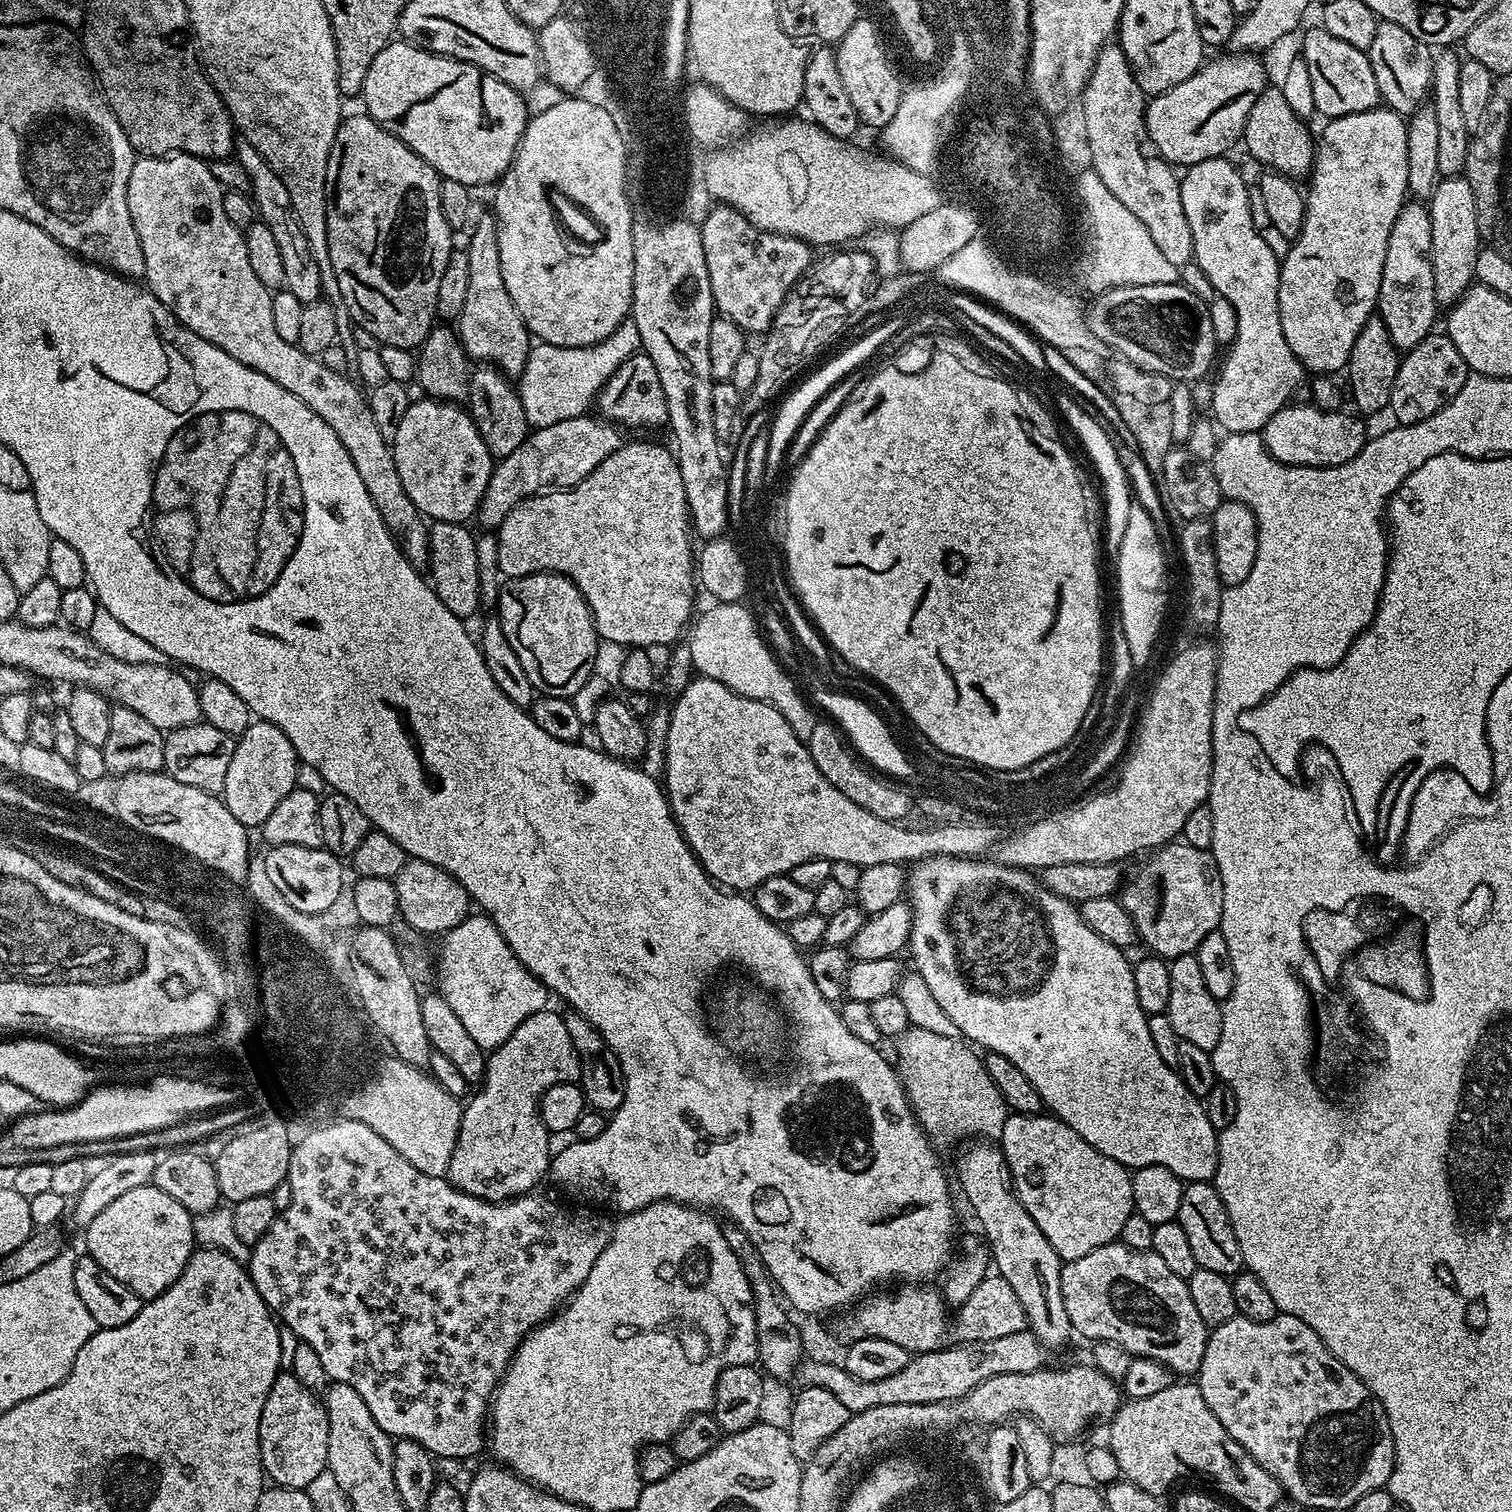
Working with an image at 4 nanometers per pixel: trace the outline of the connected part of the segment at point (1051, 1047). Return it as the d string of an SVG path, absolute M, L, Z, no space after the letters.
M931 856L928 860L915 861L906 876L906 903L912 918L907 951L912 952L912 960L916 963L914 972L926 982L935 1001L958 1026L965 1041L985 1053L993 1052L1002 1054L1002 1058L1010 1058L1010 1062L1014 1062L1014 1066L1018 1066L1018 1070L1030 1078L1034 1090L1038 1090L1041 1105L1054 1114L1057 1120L1070 1126L1070 1130L1086 1138L1094 1150L1106 1154L1106 1158L1114 1158L1114 1162L1129 1170L1142 1166L1166 1166L1166 1170L1174 1170L1174 1174L1178 1174L1178 1178L1185 1182L1211 1181L1218 1166L1218 1130L1210 1126L1210 1118L1206 1118L1201 1097L1193 1094L1186 1082L1182 1082L1175 1067L1162 1062L1158 1055L1158 1049L1150 1038L1149 1015L1139 1004L1134 986L1133 961L1124 957L1125 949L1112 945L1101 934L1095 933L1080 916L1080 909L1073 901L1054 894L1037 877L1035 880L1032 876L1035 875L1027 868L1012 868L992 858Z

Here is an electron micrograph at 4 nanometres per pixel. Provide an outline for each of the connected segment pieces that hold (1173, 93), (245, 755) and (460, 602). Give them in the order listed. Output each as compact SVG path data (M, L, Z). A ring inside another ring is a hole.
M1227 55L1220 56L1217 60L1209 59L1200 65L1200 69L1193 76L1186 78L1186 82L1178 82L1178 86L1174 86L1161 96L1151 97L1147 101L1144 110L1144 128L1148 132L1148 139L1151 140L1157 152L1173 165L1187 166L1215 156L1224 156L1227 148L1235 140L1237 143L1243 137L1250 106L1254 106L1258 94L1264 92L1269 80L1267 74L1264 73L1264 64L1260 61L1263 59L1259 55Z
M253 719L236 740L230 766L226 769L222 799L224 805L249 830L259 829L270 818L274 806L286 798L296 785L298 757L290 738L270 722Z
M435 521L428 530L428 562L427 571L432 571L430 575L430 586L442 598L446 610L450 614L461 618L469 618L480 608L480 552L476 549L476 540L472 537L472 532L464 524L454 522Z

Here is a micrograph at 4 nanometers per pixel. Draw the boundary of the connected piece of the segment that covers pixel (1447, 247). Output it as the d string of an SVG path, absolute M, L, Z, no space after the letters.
M1461 174L1441 179L1426 207L1430 214L1436 303L1440 306L1451 306L1472 287L1476 275L1474 262L1478 262L1482 247L1482 237L1476 221L1474 190L1470 190L1468 177Z

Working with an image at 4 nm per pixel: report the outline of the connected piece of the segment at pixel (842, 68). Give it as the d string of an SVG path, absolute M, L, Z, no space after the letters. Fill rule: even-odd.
M857 18L854 26L850 26L850 30L846 30L846 34L834 48L838 58L838 70L842 77L842 86L846 89L846 95L854 105L854 110L858 110L861 125L868 127L869 124L876 130L884 129L894 114L897 113L897 96L899 96L895 76L892 76L892 71L888 68L883 53L880 52L880 39L870 24Z

